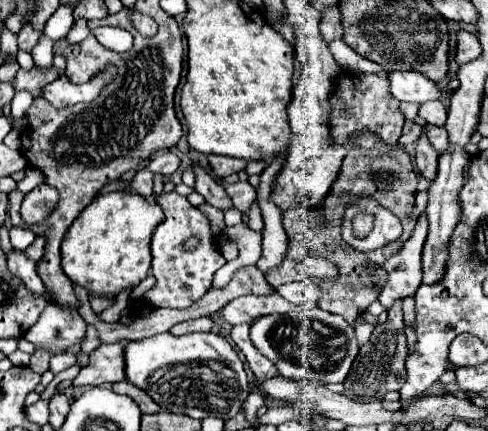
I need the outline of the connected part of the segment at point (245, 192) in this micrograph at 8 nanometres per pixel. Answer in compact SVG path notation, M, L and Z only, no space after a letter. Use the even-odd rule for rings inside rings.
M219 181L221 187L225 187L227 195L231 197L231 201L235 203L235 207L241 211L241 213L247 213L253 199L255 199L255 189L247 183L247 181L239 181L239 183L225 183L225 181Z

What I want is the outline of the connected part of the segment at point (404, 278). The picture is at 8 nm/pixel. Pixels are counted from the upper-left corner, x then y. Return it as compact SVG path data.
M419 215L419 223L411 235L411 239L405 243L405 247L399 251L399 269L387 267L389 281L379 297L379 301L389 309L393 301L413 297L415 291L421 285L421 251L427 237L427 215Z

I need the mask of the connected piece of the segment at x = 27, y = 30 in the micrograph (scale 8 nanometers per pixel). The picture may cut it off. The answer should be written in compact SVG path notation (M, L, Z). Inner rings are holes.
M25 25L17 37L18 47L35 47L37 39L41 37L39 31L35 31L31 25Z

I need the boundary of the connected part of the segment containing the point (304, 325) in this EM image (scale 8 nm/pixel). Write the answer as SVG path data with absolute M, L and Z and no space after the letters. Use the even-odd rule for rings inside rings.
M311 309L307 313L303 311L291 311L283 315L265 315L263 319L257 319L255 325L251 327L251 341L257 347L261 355L265 355L279 371L279 375L287 379L315 379L321 383L343 383L347 377L351 363L357 357L359 351L359 341L355 337L355 327L357 321L347 323L341 315L327 313L323 309Z

